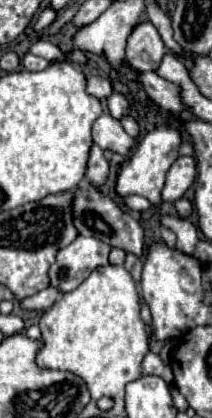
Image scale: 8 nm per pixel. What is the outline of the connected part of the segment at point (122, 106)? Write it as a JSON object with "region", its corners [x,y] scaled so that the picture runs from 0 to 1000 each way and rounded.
{"region":[[[533,222],[533,227],[505,237],[505,256],[514,256],[533,285],[580,285],[580,280],[608,275],[608,242],[599,242],[599,232],[571,227],[571,222]]]}

